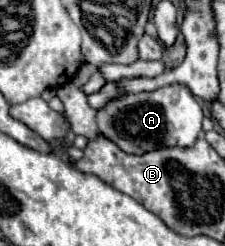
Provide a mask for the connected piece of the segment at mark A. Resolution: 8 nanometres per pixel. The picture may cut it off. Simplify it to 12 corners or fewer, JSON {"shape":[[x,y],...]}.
{"shape":[[180,83],[124,95],[98,127],[126,153],[190,147],[202,107]]}

